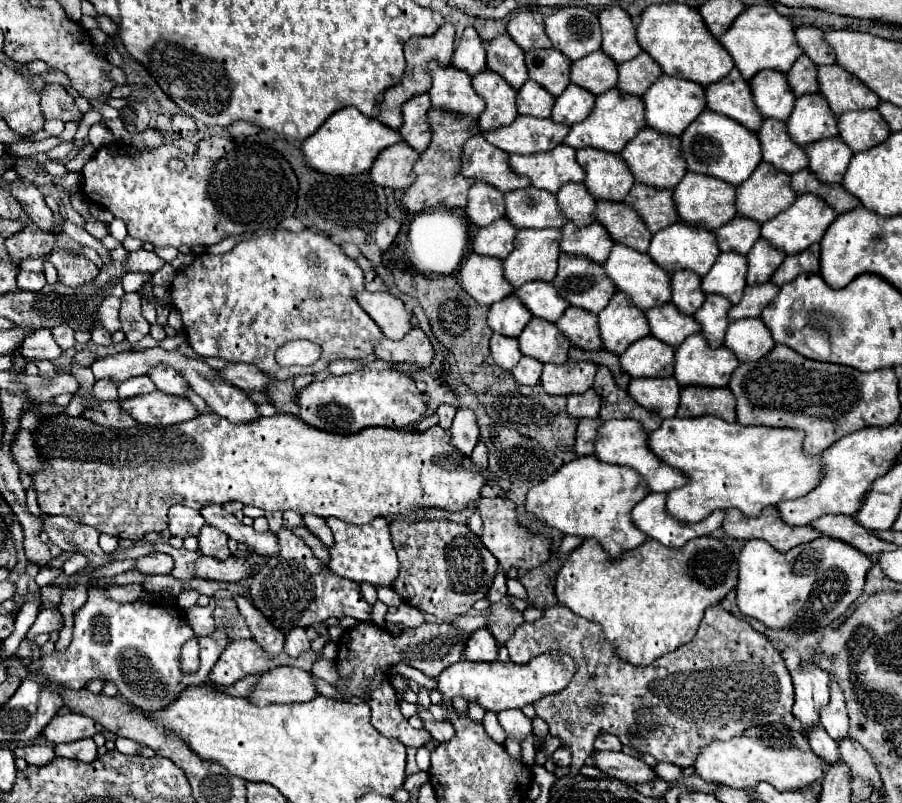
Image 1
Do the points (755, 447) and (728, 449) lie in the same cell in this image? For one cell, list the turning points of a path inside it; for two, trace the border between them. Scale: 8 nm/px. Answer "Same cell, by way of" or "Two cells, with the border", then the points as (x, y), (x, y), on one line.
Same cell, by way of (742, 446)

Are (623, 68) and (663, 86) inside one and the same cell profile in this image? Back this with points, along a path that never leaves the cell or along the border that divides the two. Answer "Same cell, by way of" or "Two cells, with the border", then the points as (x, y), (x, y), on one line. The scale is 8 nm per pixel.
Two cells, with the border (641, 97), (650, 88), (650, 85), (663, 74)

